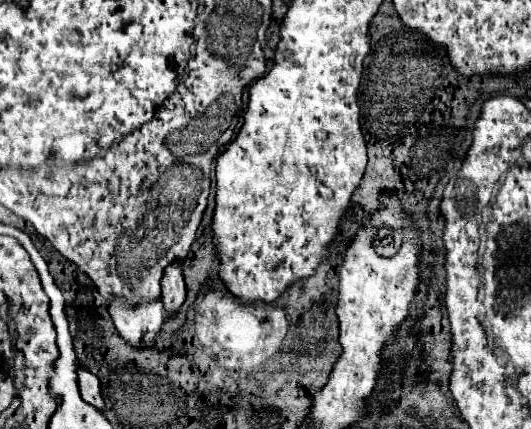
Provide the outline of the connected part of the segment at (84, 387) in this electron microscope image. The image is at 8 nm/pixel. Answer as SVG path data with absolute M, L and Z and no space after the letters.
M80 368L78 380L80 380L80 394L82 394L82 400L84 400L86 404L92 404L96 410L104 412L104 400L102 400L102 396L100 396L98 378L96 378L94 374L90 374L88 370Z

